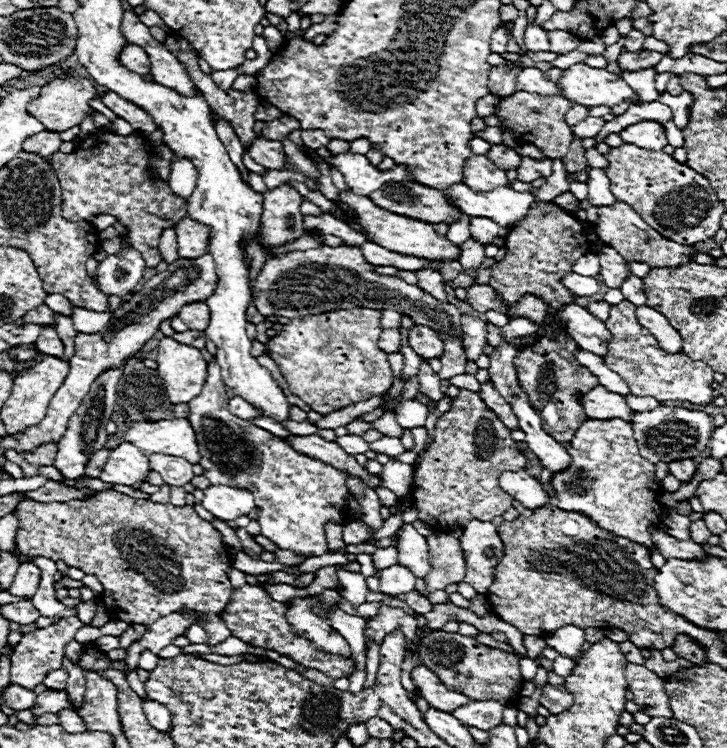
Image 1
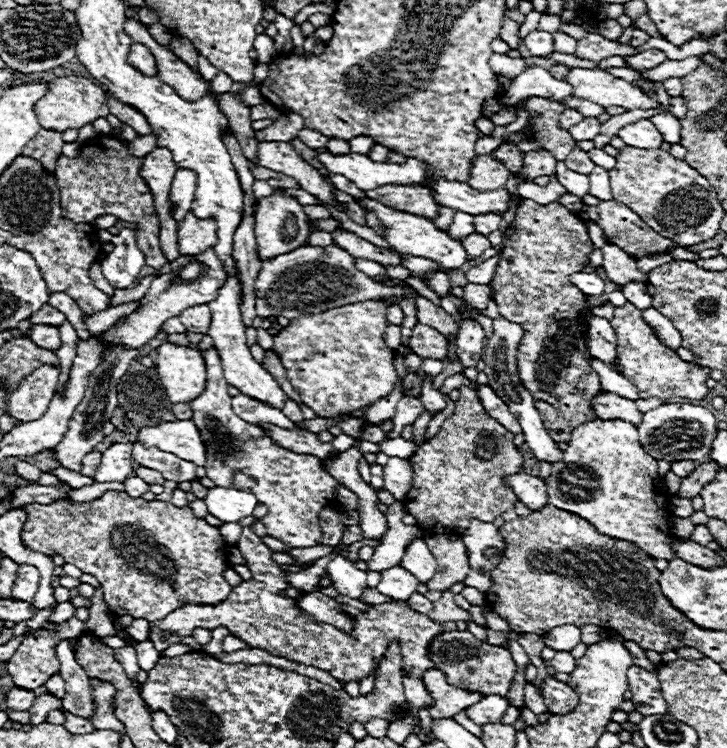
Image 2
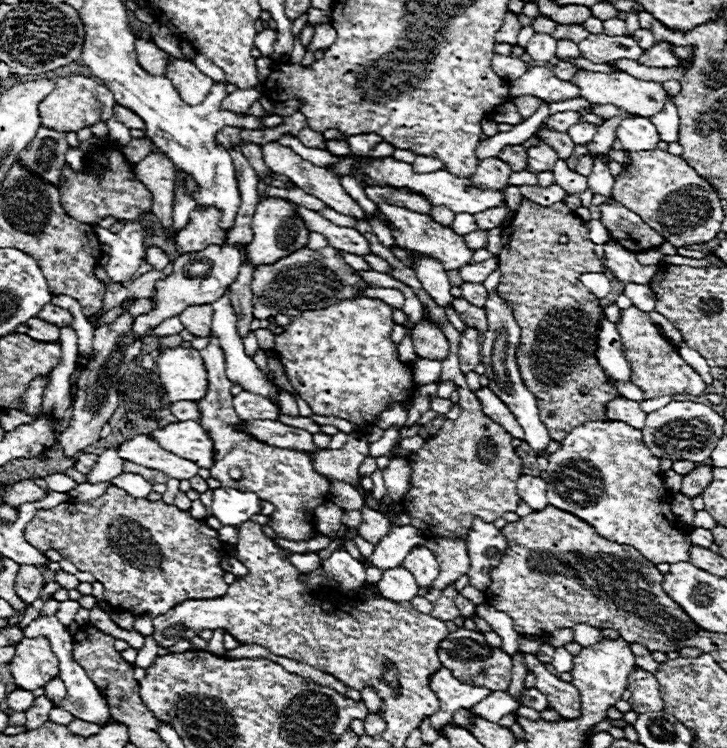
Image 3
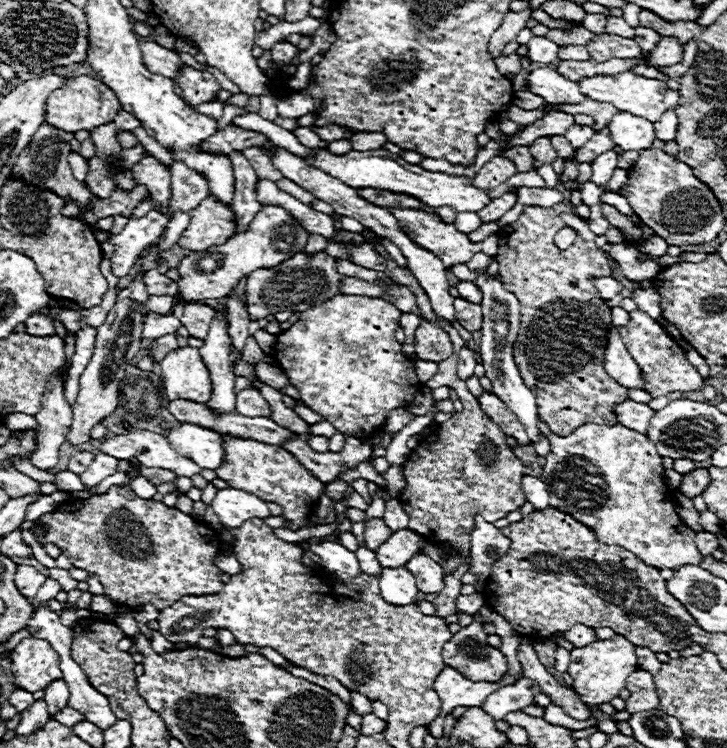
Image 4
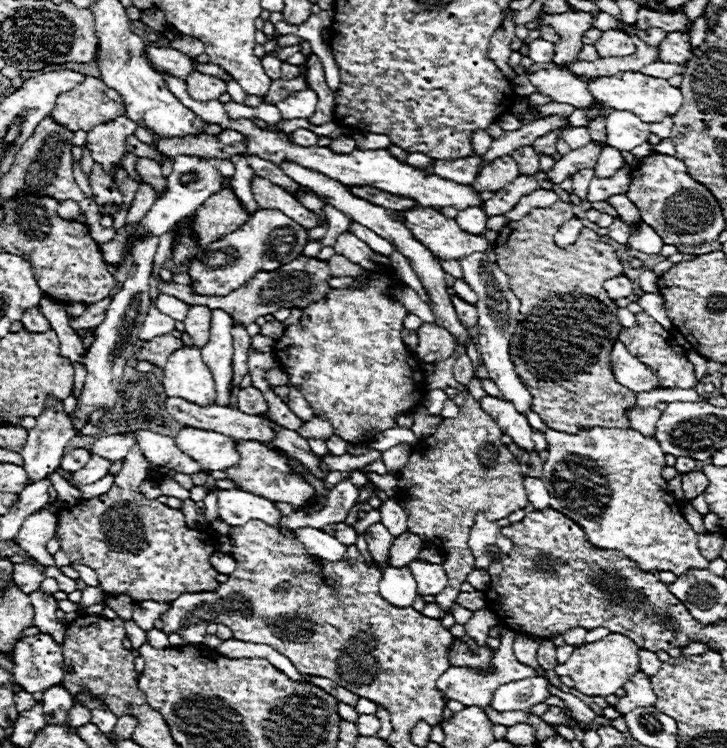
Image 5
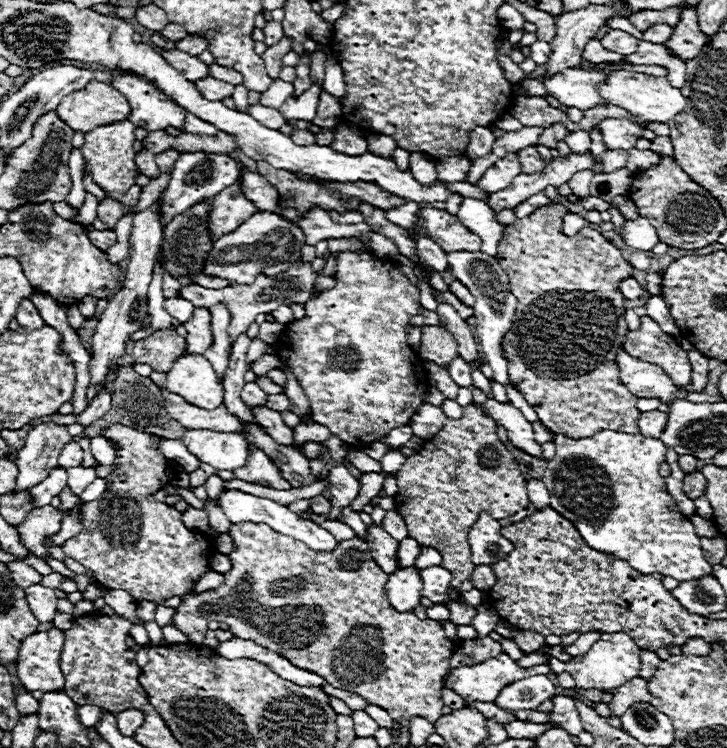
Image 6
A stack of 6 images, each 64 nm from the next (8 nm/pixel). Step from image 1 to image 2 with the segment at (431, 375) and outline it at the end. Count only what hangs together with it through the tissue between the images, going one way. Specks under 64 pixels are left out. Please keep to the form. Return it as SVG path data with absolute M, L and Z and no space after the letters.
M424 380L422 382L422 394L420 394L420 400L424 404L426 410L430 412L440 412L446 408L446 398L432 388L432 380Z

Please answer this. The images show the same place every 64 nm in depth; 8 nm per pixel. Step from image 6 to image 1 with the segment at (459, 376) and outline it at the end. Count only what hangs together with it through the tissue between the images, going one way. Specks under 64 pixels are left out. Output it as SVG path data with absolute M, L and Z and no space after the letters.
M462 316L462 346L466 346L466 358L476 362L486 348L486 322L474 316Z

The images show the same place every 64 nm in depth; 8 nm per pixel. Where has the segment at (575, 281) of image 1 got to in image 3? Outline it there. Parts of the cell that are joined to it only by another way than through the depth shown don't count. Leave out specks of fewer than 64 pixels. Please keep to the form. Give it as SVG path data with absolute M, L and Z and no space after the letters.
M584 274L580 280L592 294L596 294L596 298L606 298L612 290L612 284L604 274Z

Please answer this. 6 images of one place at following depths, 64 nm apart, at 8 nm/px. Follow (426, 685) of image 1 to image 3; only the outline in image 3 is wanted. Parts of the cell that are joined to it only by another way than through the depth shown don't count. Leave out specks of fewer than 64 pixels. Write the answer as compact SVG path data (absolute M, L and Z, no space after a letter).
M440 668L438 674L430 678L430 688L440 698L440 710L430 718L430 726L436 732L440 732L440 728L452 720L452 714L456 710L476 706L482 698L486 698L486 694L492 692L482 686L468 686L464 682L458 682L458 678L454 678L446 668Z

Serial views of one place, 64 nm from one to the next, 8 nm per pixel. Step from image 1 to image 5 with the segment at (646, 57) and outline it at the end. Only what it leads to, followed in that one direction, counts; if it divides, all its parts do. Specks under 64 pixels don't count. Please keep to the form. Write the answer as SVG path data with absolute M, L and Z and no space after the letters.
M670 32L660 44L660 60L684 64L694 56L690 48L690 32Z

